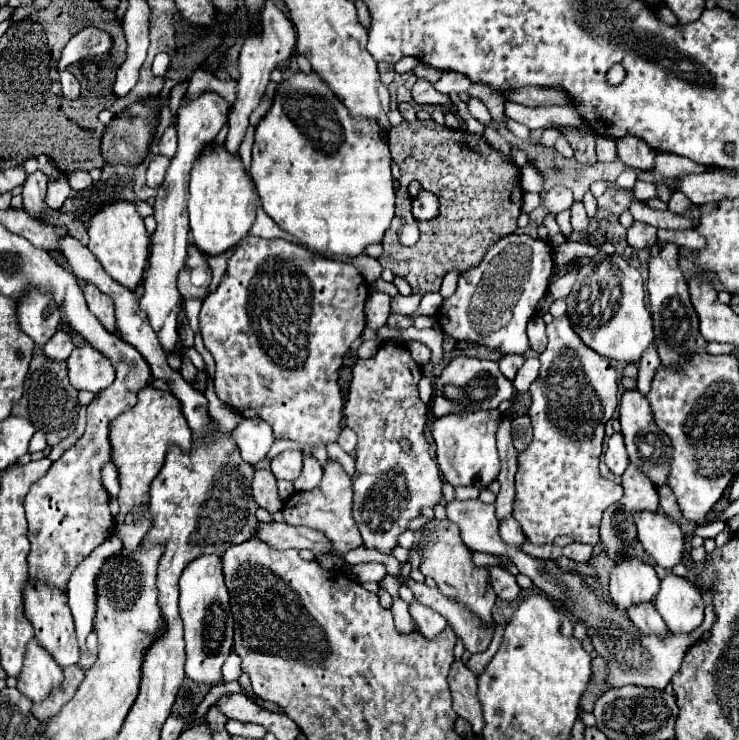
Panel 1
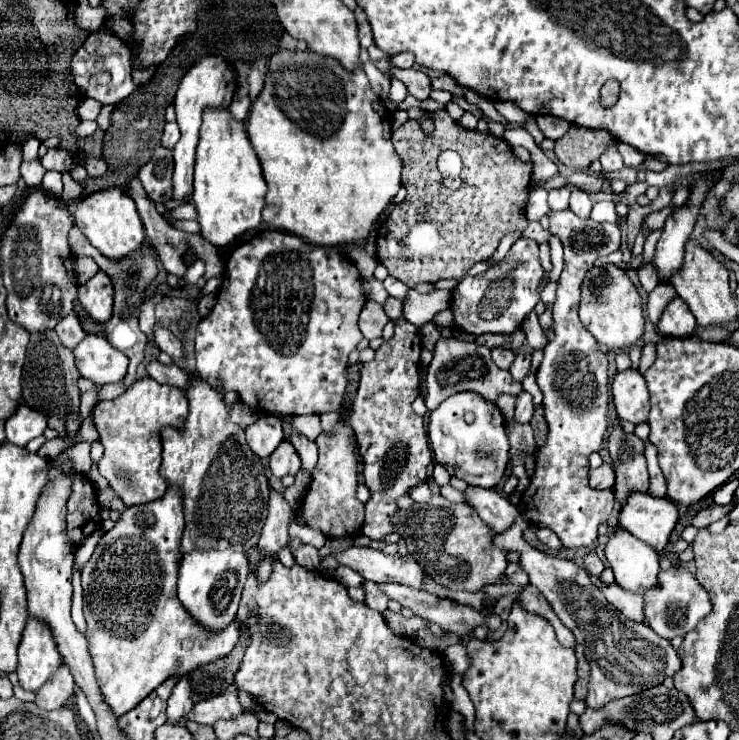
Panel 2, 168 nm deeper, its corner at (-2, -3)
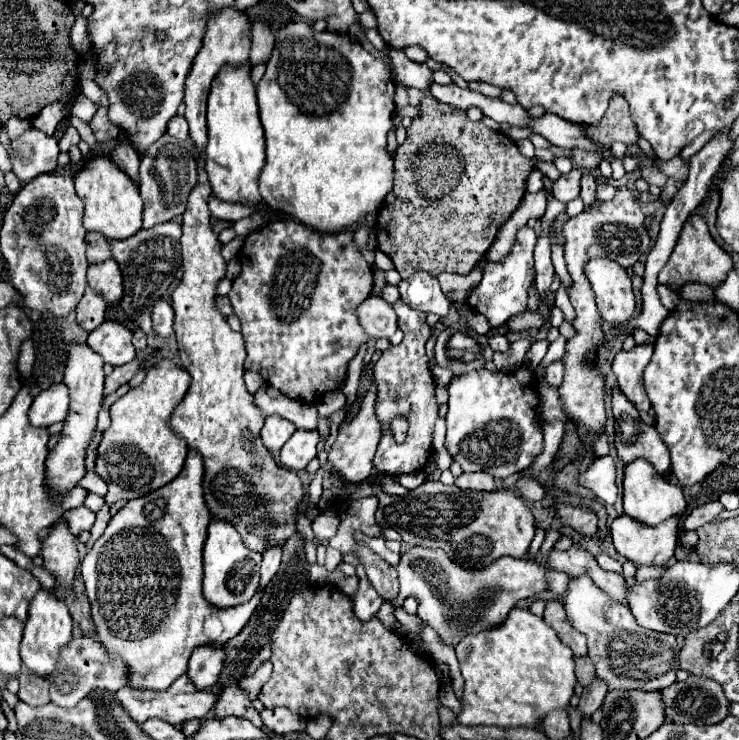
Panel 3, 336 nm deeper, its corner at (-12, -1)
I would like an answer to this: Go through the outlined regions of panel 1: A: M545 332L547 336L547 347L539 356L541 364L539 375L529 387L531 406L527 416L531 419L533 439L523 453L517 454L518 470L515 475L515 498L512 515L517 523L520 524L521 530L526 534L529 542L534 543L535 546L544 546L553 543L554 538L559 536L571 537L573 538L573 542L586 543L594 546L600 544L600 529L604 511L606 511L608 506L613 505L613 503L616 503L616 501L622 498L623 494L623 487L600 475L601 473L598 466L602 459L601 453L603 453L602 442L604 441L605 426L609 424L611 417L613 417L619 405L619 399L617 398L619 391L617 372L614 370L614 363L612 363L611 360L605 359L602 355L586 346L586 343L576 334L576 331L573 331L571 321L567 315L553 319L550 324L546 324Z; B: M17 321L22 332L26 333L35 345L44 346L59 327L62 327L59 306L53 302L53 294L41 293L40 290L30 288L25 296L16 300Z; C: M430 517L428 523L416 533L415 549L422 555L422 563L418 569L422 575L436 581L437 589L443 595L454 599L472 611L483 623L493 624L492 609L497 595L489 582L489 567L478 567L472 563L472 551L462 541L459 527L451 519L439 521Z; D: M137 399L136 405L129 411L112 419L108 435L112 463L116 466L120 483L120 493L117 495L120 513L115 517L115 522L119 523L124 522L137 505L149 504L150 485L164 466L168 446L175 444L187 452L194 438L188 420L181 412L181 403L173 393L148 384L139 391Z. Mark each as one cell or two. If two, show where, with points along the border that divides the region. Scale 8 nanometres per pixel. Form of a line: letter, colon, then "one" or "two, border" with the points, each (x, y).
A: one
B: one
C: one
D: one

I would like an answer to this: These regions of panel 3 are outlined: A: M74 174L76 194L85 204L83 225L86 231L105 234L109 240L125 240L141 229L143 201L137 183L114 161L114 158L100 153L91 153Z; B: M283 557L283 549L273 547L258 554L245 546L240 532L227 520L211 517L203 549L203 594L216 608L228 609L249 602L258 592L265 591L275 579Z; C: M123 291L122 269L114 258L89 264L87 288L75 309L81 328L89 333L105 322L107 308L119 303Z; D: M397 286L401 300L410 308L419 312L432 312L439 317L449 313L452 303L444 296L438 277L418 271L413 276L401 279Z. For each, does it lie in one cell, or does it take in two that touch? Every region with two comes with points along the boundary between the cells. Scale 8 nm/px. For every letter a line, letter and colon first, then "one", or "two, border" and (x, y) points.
A: one
B: two, border (261, 555), (258, 580), (259, 591)
C: two, border (87, 286), (89, 285), (95, 289), (109, 304)
D: one

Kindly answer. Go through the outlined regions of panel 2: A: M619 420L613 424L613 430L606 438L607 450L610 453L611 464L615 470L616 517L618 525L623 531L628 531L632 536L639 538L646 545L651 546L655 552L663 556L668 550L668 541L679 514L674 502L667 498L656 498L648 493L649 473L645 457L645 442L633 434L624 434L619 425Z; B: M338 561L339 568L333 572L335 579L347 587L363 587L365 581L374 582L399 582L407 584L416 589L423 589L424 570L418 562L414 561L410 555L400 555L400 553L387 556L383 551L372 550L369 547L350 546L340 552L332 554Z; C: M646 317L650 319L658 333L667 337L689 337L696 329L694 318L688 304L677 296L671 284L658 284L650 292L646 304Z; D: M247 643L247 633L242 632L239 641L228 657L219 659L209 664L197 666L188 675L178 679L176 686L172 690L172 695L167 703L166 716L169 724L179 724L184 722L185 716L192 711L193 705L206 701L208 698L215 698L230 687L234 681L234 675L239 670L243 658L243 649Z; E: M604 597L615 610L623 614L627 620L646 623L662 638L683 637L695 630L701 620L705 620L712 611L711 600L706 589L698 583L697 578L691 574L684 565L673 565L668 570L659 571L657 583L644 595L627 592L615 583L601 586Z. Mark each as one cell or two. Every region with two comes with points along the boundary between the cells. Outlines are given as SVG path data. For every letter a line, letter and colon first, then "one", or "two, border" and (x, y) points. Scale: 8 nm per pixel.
A: two, border (647, 493), (633, 492), (617, 512)
B: two, border (339, 566), (346, 565), (351, 567), (365, 580)
C: two, border (676, 294), (661, 311), (656, 327)
D: two, border (187, 675), (187, 684), (193, 704)
E: two, border (643, 595), (644, 609), (645, 622)

